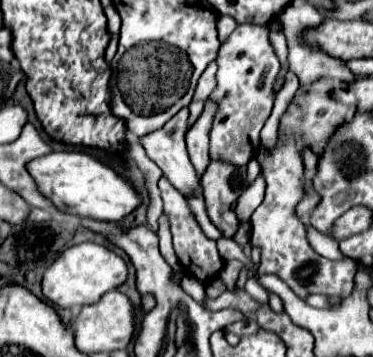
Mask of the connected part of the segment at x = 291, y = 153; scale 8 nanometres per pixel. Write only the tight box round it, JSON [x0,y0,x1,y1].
[249,145,355,299]

